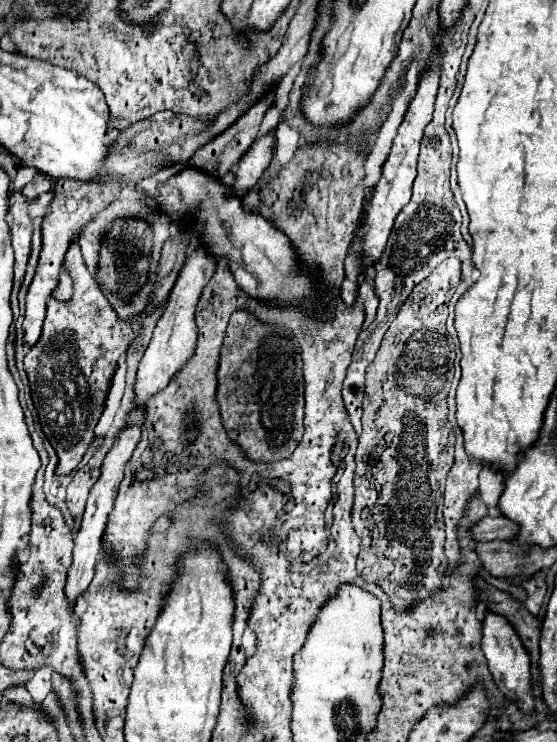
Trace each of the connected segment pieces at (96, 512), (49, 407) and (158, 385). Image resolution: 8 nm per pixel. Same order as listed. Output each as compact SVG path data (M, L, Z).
M135 408L131 414L129 414L129 420L127 420L127 426L125 430L119 432L119 438L113 446L113 450L109 450L109 454L105 456L105 462L103 462L103 470L101 470L101 478L95 482L91 494L89 494L89 500L87 500L87 508L85 508L85 516L83 516L83 524L81 524L81 530L77 532L75 536L75 548L73 548L73 564L69 566L69 574L67 574L67 584L65 584L65 596L69 600L69 606L75 604L75 600L89 588L91 580L93 580L93 568L95 568L95 562L99 560L99 554L101 554L101 534L105 530L105 522L107 522L107 516L113 508L113 500L117 496L117 484L121 480L121 468L125 468L125 462L129 460L129 456L133 454L133 448L139 440L139 428L141 428L141 420L143 420L143 408Z
M71 242L65 254L65 268L69 268L69 274L73 276L73 298L65 304L59 304L53 298L47 302L41 340L25 356L25 372L29 376L31 398L39 414L43 434L59 456L55 468L57 476L71 474L93 442L93 428L101 418L117 360L125 354L129 336L139 332L139 320L131 324L117 318L115 310L99 290L99 284L89 274L77 242Z
M197 246L185 260L179 278L169 294L167 300L167 308L163 312L163 316L157 320L157 326L153 330L151 342L145 350L145 356L139 364L139 372L137 372L137 402L143 404L149 396L157 394L161 388L165 388L165 384L169 384L169 380L173 378L173 374L177 370L183 368L183 364L193 356L195 346L197 346L197 326L195 326L195 308L201 296L201 290L205 288L205 284L209 282L209 278L213 276L217 266L217 260L201 246Z

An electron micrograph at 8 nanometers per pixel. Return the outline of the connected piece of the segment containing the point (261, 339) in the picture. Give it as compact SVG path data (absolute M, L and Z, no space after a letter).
M249 310L233 312L221 348L217 380L221 422L247 460L273 464L293 454L303 436L305 380L297 340L287 328L261 322Z

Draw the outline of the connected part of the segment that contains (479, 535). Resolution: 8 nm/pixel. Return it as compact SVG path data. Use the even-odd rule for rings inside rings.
M485 516L471 528L473 540L477 540L477 542L505 540L505 538L511 538L515 532L517 532L517 524L513 524L511 520L505 520L501 516L499 518Z

